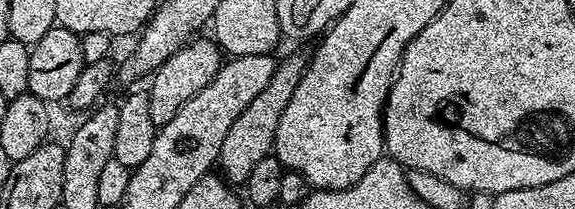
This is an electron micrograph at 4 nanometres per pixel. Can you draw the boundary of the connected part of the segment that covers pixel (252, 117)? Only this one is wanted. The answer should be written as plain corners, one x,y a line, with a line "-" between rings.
290,55
287,59
277,60
270,83
264,85
261,93
252,97
248,109
236,117
232,129
228,129
228,137
224,137
224,145
220,145
217,170
221,178
230,185
245,185
252,168
264,157
271,154
276,141
276,129
280,129
280,117
284,117
284,109
288,109
288,101
292,101
292,93
296,93
296,85
300,85
302,75
306,72
307,56

